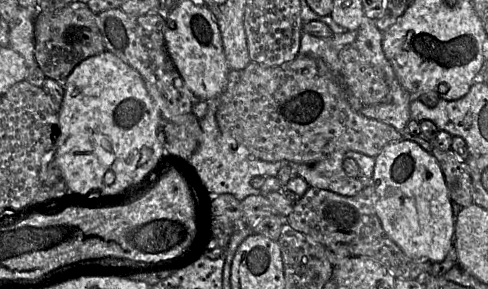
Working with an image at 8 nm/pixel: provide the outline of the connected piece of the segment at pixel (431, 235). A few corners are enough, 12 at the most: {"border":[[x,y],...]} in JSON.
{"border":[[413,141],[375,158],[374,209],[412,258],[442,262],[455,218],[434,155]]}

